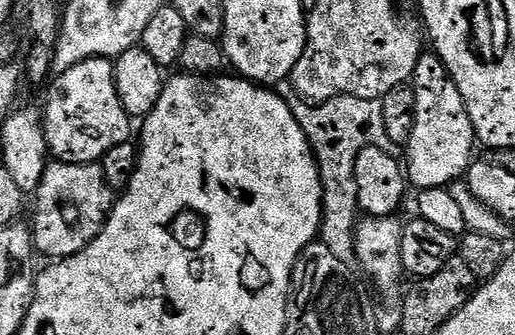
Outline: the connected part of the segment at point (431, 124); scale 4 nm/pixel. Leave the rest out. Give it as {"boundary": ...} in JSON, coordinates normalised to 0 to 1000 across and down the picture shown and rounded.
{"boundary":[[[827,155],[812,176],[800,254],[808,284],[808,334],[804,379],[784,439],[784,504],[794,552],[812,555],[814,570],[872,558],[903,522],[922,469],[924,415],[909,322],[889,254],[849,158]]]}

